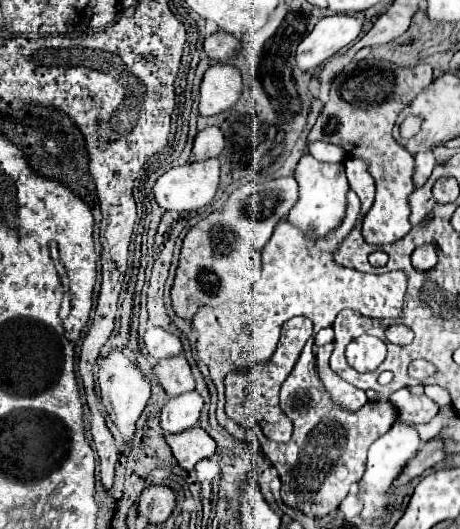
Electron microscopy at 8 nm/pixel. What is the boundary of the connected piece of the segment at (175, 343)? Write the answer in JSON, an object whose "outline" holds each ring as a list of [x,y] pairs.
{"outline":[[[148,328],[144,334],[144,346],[156,362],[174,358],[182,352],[182,342],[162,328]]]}

